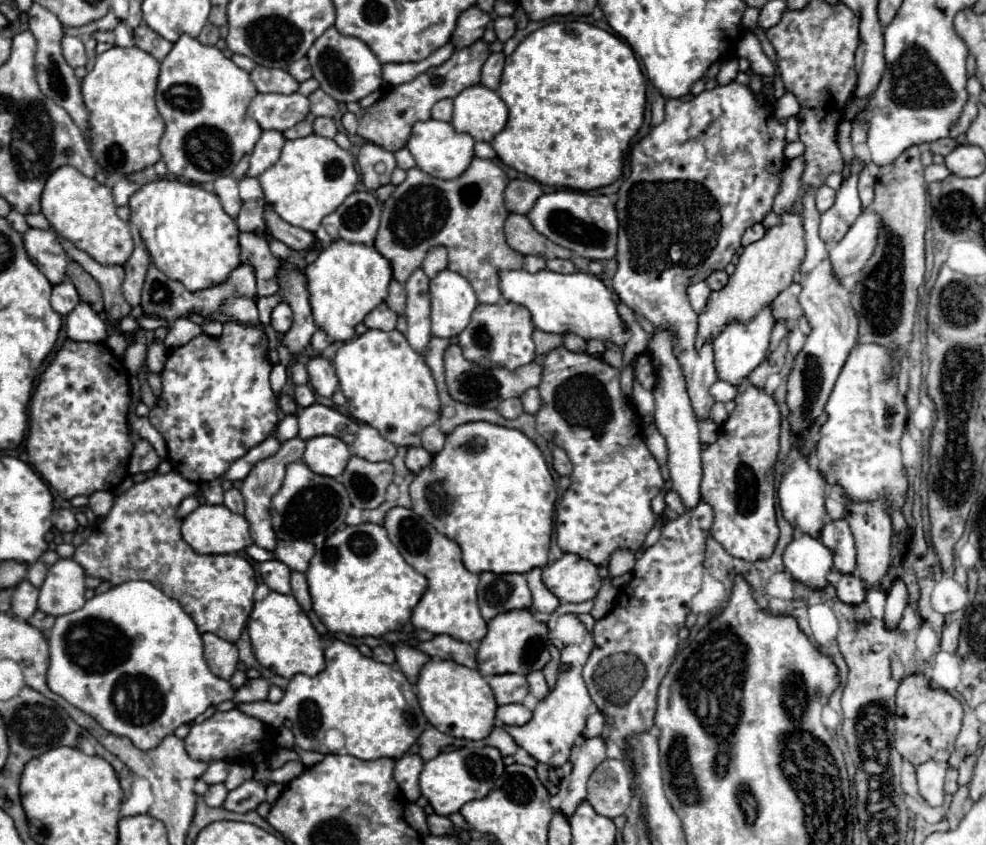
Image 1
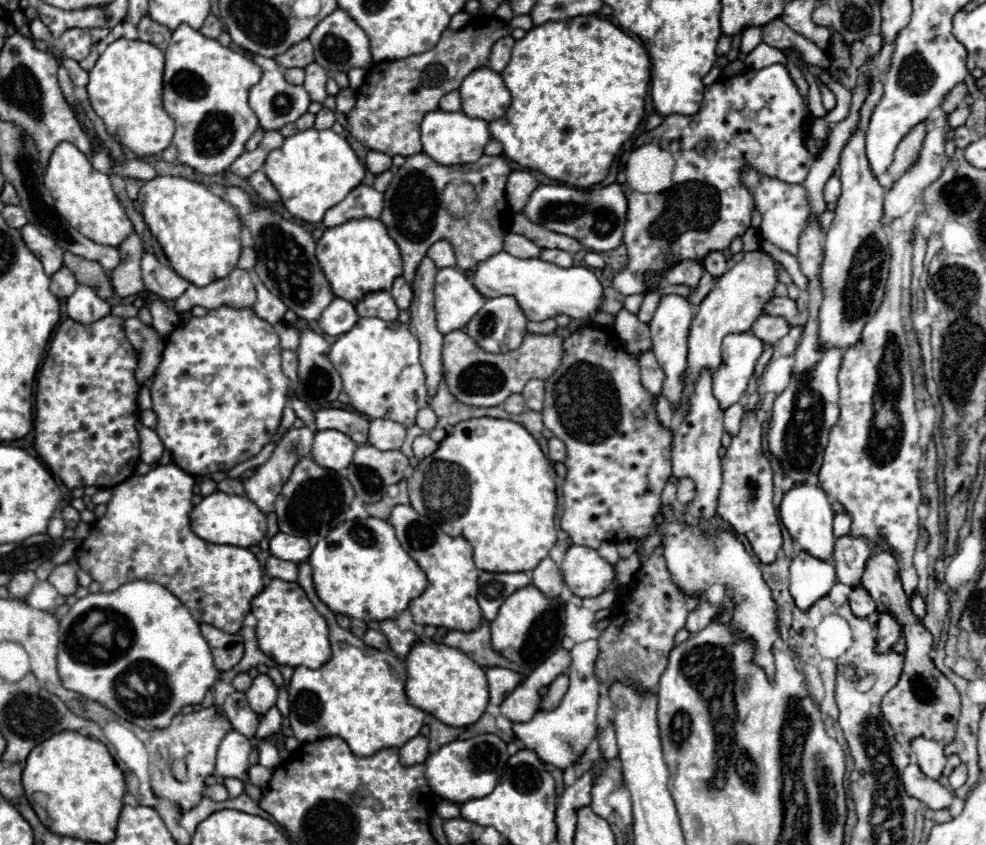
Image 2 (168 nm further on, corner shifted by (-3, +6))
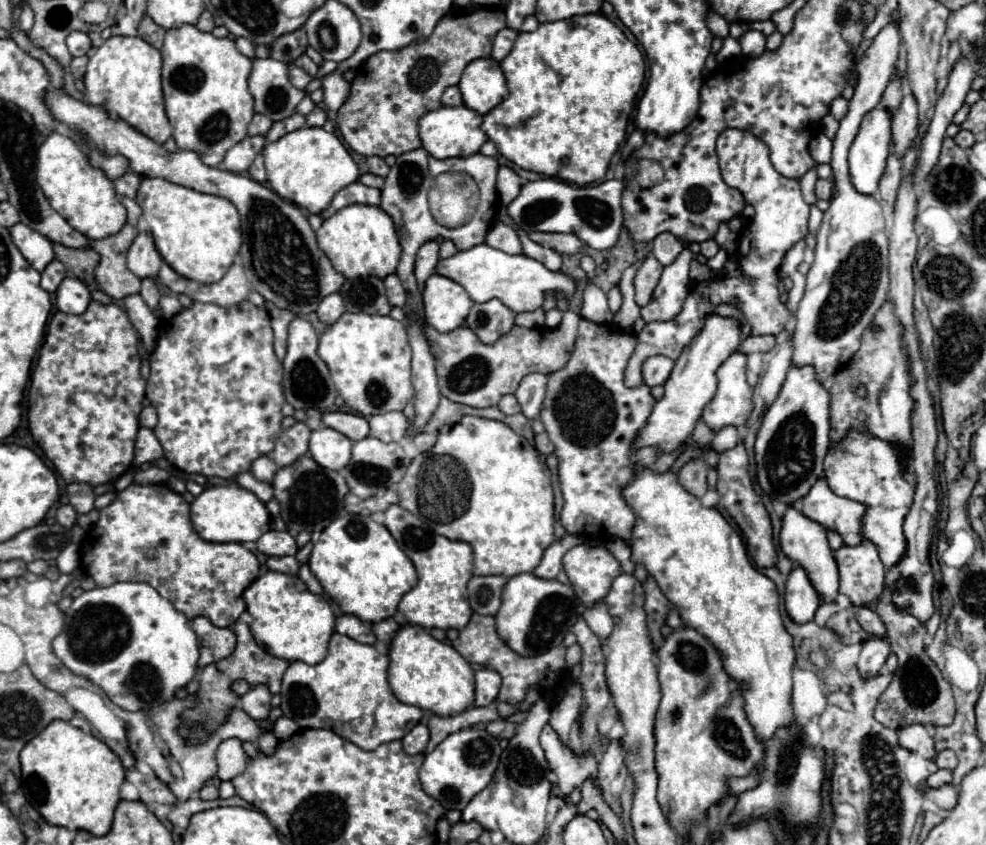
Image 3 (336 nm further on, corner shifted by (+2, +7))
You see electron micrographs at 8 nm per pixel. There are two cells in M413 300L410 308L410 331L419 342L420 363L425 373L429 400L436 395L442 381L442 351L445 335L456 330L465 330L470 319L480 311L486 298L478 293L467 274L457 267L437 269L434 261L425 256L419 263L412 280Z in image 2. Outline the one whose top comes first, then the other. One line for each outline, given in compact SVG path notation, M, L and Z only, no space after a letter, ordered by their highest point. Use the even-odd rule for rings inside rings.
M425 256L419 263L415 277L412 280L412 291L413 300L411 301L410 308L407 309L410 312L410 322L407 323L410 331L419 342L420 351L420 363L422 364L422 369L425 373L426 388L428 391L429 400L436 395L438 392L438 387L442 381L442 351L443 351L443 340L445 340L444 334L438 331L438 326L436 322L435 314L435 297L434 297L434 287L435 278L438 274L439 269L437 269L434 261L430 257Z
M457 267L438 271L433 292L438 331L444 336L452 331L465 330L470 319L486 303L486 298L478 293L467 274Z

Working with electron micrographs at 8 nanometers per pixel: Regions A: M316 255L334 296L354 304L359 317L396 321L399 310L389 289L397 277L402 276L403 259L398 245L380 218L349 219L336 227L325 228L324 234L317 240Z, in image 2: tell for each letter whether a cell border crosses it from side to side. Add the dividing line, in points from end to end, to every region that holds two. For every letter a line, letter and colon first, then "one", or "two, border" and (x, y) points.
A: two, border (388, 290), (368, 291), (355, 304)

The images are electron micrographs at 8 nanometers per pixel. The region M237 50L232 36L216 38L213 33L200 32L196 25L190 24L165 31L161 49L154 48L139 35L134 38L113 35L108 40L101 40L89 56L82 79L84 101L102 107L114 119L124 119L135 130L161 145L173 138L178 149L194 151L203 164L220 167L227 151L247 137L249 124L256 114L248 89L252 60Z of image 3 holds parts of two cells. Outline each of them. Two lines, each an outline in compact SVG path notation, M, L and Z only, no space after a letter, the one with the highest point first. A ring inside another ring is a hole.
M190 24L165 31L163 46L160 49L164 107L173 128L172 138L178 149L194 151L203 164L211 167L220 167L227 151L247 137L249 124L256 114L248 89L252 60L237 50L232 36L216 38L213 33L200 32L196 25Z
M113 35L108 40L101 40L89 56L82 80L86 103L102 107L114 119L124 119L135 130L161 145L172 138L173 128L164 107L160 49L139 35L134 38Z

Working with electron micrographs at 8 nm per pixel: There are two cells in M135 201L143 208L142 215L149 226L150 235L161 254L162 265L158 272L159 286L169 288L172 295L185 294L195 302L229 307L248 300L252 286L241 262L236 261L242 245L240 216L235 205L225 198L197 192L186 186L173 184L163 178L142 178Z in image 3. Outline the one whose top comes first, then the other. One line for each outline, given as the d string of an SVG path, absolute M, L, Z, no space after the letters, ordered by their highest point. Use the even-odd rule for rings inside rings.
M150 177L142 178L135 201L143 208L142 215L149 226L148 233L153 237L162 261L169 264L177 274L194 282L214 284L219 282L229 267L236 262L242 245L242 230L238 210L230 200L197 192L163 178Z
M162 261L157 279L159 286L169 288L167 292L172 295L185 294L195 302L211 303L218 306L229 307L239 305L248 300L252 286L247 279L241 262L236 261L229 267L219 282L202 284L181 276Z

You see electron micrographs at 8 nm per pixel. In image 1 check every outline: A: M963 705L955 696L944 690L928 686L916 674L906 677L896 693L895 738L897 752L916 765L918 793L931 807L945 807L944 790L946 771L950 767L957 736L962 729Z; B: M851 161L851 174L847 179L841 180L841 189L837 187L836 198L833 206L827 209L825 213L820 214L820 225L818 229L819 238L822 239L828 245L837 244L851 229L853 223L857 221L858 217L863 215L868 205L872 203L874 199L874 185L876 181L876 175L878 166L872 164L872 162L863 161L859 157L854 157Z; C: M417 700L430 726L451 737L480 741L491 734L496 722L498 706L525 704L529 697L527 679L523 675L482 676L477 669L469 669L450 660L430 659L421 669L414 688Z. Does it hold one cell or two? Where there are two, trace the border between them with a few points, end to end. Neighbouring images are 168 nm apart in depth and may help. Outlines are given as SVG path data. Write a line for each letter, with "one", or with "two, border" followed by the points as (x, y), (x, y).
A: two, border (948, 764), (927, 760), (916, 766)
B: two, border (866, 162), (859, 175), (857, 184), (859, 198), (865, 208)
C: two, border (485, 677), (492, 692), (497, 706)

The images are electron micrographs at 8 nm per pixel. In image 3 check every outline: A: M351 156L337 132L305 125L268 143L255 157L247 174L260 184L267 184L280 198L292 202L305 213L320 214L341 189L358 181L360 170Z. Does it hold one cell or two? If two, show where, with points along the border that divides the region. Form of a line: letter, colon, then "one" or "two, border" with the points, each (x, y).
A: two, border (262, 153), (265, 168), (267, 183)

